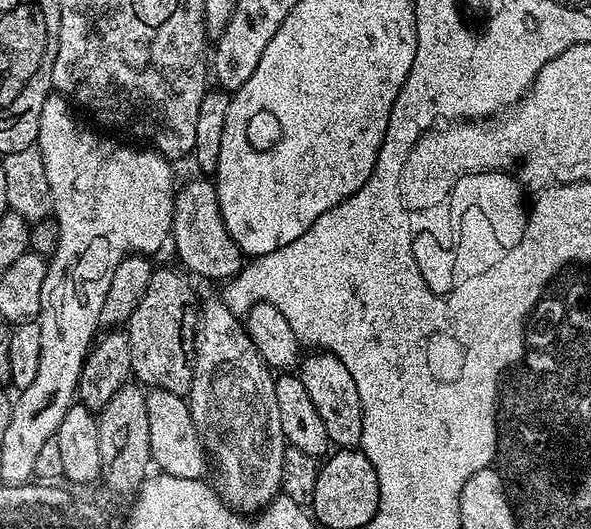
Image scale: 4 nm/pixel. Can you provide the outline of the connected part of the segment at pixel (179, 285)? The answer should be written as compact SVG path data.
M155 268L128 322L132 373L135 378L139 377L137 380L143 386L179 395L189 394L192 365L188 360L187 342L186 345L182 342L182 324L186 321L186 308L193 301L194 293L189 283L176 270Z

